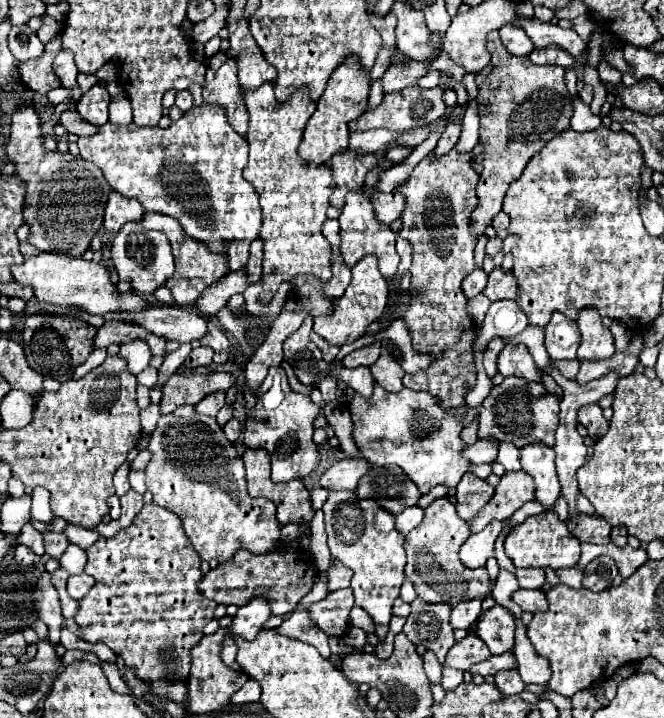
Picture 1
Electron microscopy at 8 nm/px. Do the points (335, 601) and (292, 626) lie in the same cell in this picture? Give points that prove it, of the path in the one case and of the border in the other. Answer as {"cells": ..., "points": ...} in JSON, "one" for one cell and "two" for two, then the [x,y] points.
{"cells":"two","points":[[309,609],[309,615],[310,618],[312,618],[313,623],[315,623],[315,625],[318,628],[320,628],[321,631],[324,631],[329,636]]}

